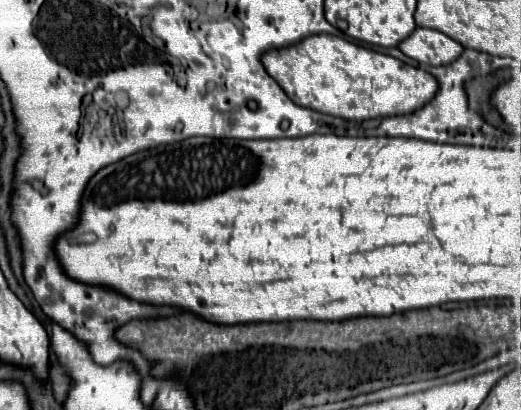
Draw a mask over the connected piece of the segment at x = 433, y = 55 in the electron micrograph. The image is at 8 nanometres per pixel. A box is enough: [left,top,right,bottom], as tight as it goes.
[398,28,462,66]

